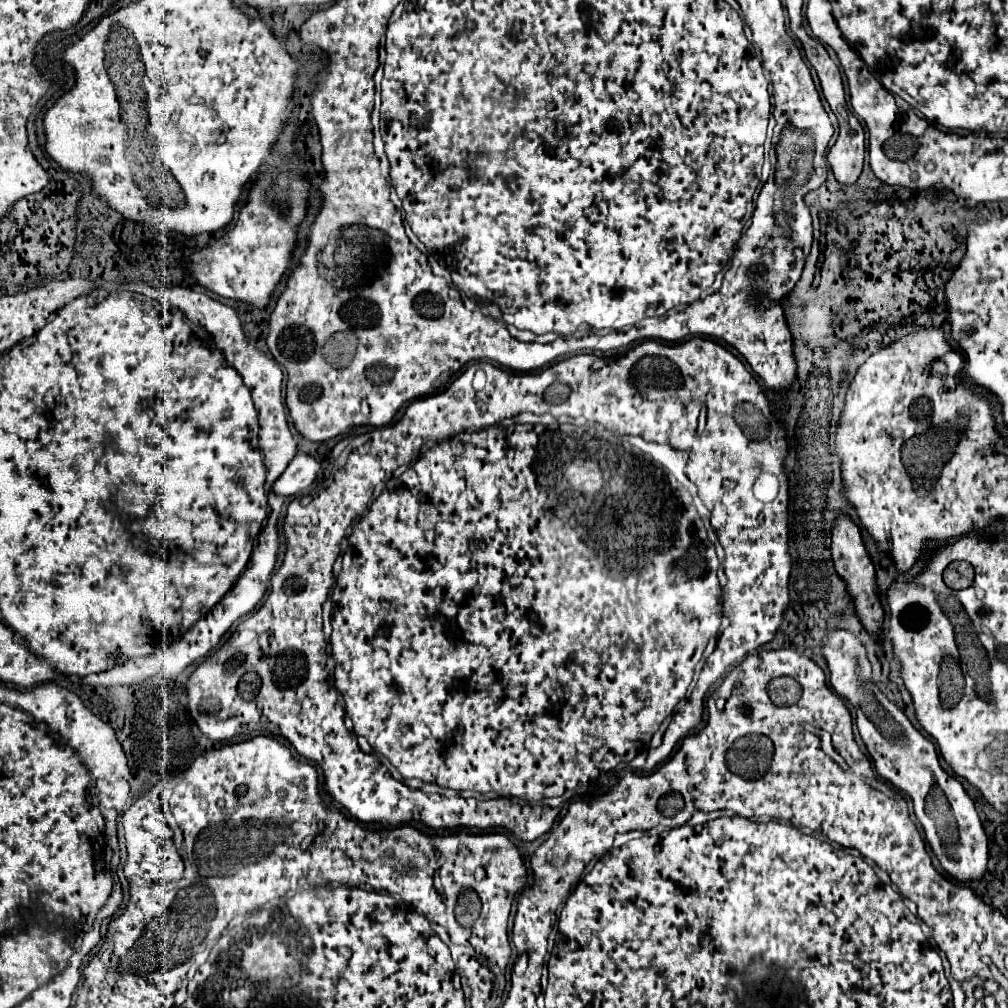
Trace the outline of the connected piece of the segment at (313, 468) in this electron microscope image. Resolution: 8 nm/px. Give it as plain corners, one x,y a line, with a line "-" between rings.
296,454
292,462
288,464
288,468
284,470
284,474
280,476
280,480
274,482
272,492
284,498
298,496
302,490
306,490
316,480
318,470
320,470
318,460
314,460
308,454

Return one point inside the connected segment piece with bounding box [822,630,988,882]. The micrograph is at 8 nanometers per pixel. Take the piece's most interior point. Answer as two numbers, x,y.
901,754

